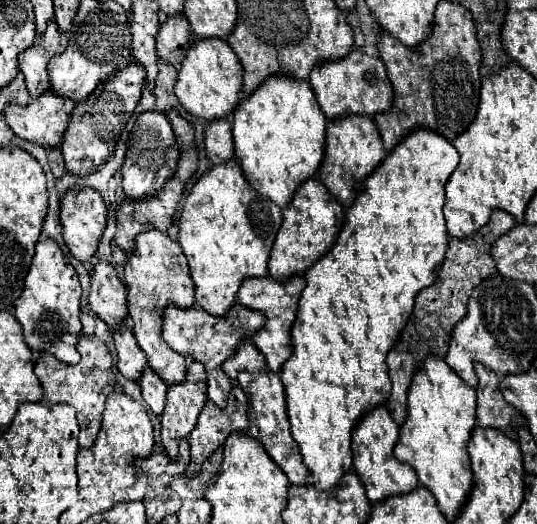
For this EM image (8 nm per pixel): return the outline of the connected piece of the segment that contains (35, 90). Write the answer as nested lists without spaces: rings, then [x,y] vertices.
[[[55,21],[47,25],[43,37],[37,37],[33,49],[27,49],[19,55],[19,69],[25,75],[25,85],[31,97],[39,97],[49,89],[47,65],[53,57],[61,55],[67,49],[67,35],[59,33]]]

